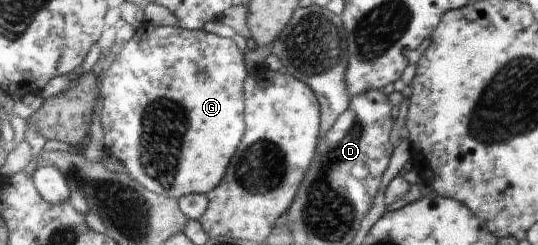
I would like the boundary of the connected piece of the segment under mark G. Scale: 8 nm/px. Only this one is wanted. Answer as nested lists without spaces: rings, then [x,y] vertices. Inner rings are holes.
[[[144,22],[136,30],[136,34],[122,46],[118,58],[114,64],[106,70],[106,76],[102,79],[101,92],[101,125],[104,133],[104,152],[106,155],[115,156],[125,167],[128,174],[135,178],[143,187],[149,191],[166,195],[168,198],[179,199],[192,193],[210,193],[215,189],[224,174],[238,144],[245,133],[244,109],[245,94],[244,81],[252,74],[248,74],[248,58],[244,58],[244,50],[240,49],[240,42],[233,41],[233,38],[221,37],[220,34],[209,33],[205,30],[188,30],[182,27],[158,26]]]

